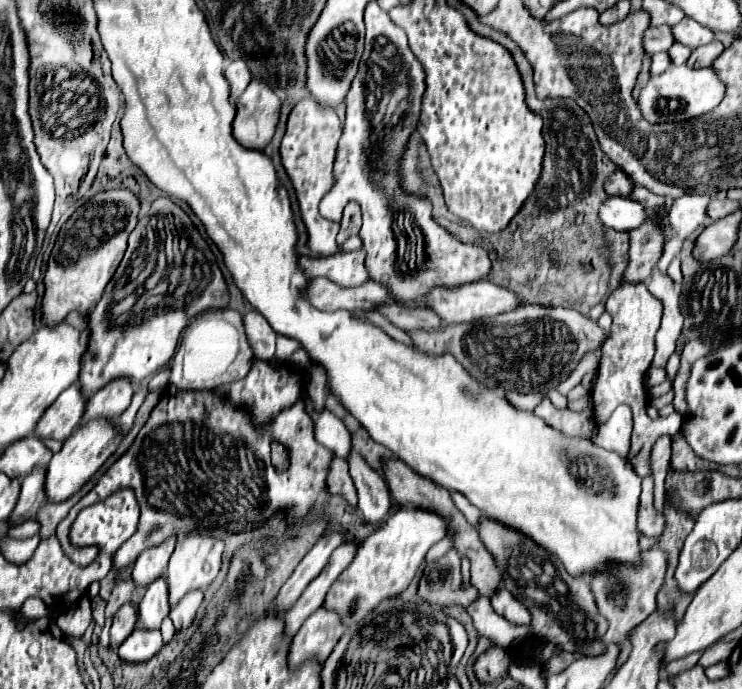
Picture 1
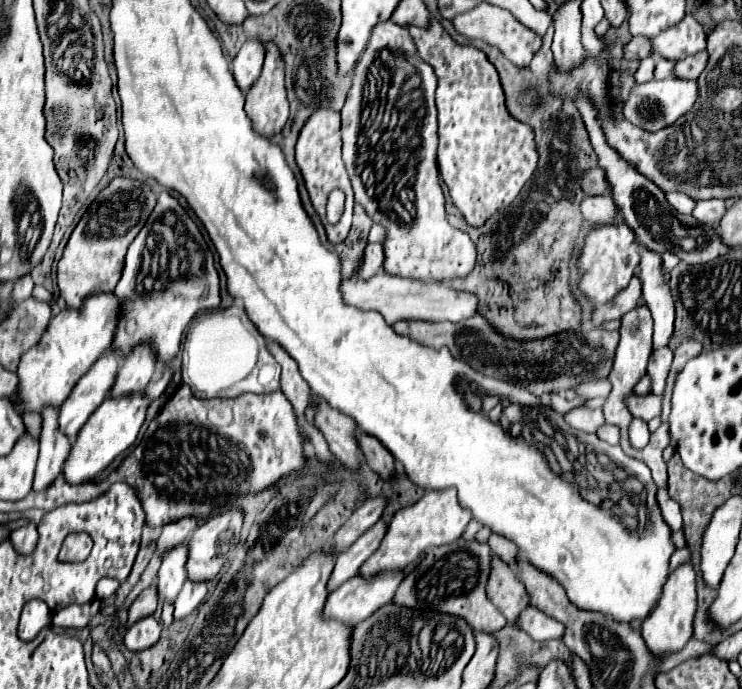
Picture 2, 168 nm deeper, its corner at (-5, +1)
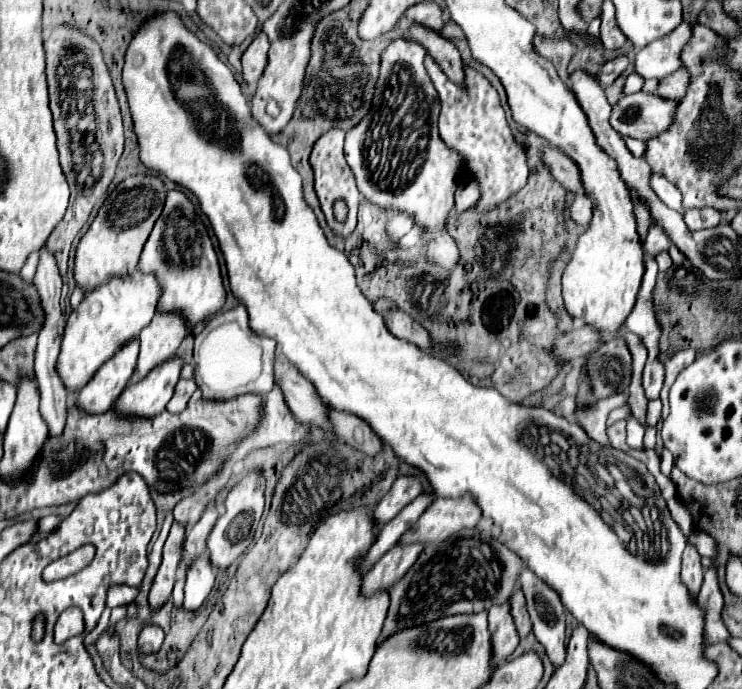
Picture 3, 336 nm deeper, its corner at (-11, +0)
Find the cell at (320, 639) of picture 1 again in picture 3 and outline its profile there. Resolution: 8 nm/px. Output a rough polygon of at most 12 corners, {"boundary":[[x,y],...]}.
{"boundary":[[395,544],[363,578],[363,592],[389,590],[423,544]]}

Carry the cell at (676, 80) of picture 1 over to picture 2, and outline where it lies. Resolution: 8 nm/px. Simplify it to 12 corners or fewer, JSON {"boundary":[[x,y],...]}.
{"boundary":[[667,77],[633,87],[623,113],[657,131],[693,109],[699,85]]}

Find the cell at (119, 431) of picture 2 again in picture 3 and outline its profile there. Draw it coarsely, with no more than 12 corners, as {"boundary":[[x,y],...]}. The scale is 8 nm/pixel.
{"boundary":[[171,358],[133,380],[115,408],[157,416],[173,396],[183,360]]}

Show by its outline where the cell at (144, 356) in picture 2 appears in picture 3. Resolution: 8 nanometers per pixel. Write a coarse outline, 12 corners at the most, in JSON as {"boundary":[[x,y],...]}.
{"boundary":[[161,312],[139,336],[135,378],[175,356],[189,334],[181,312]]}

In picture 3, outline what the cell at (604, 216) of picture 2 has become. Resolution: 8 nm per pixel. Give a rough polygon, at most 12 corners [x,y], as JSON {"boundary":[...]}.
{"boundary":[[577,194],[569,218],[579,226],[591,220],[591,200]]}

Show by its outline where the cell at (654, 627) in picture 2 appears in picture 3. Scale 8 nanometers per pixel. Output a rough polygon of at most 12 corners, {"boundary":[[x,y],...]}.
{"boundary":[[693,544],[683,552],[681,578],[691,594],[703,582],[701,556]]}

